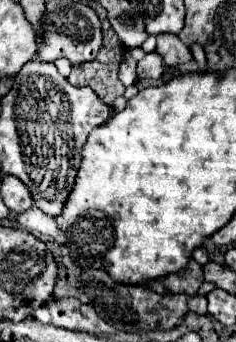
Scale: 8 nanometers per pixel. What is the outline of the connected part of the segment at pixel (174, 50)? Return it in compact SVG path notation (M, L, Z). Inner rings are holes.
M159 34L155 52L161 54L161 58L167 66L179 66L179 64L189 62L193 58L189 46L185 46L179 40L179 36L175 36L175 34Z

